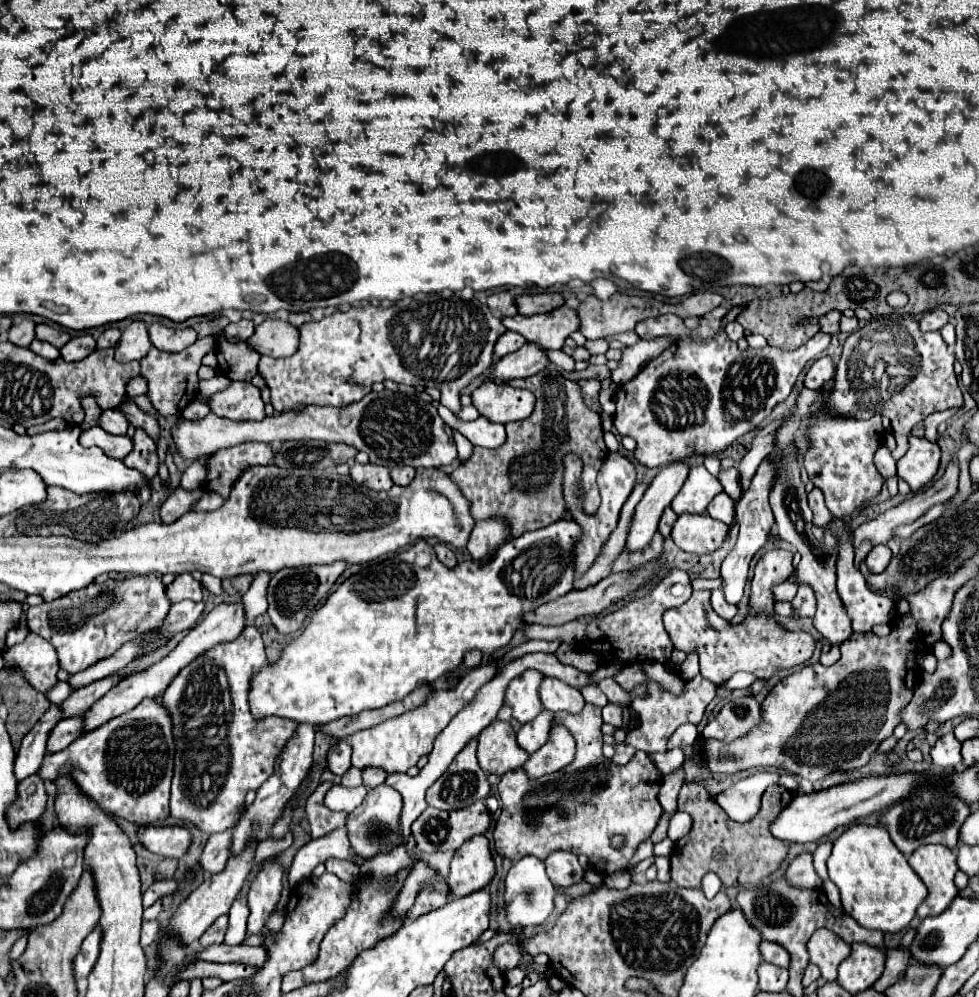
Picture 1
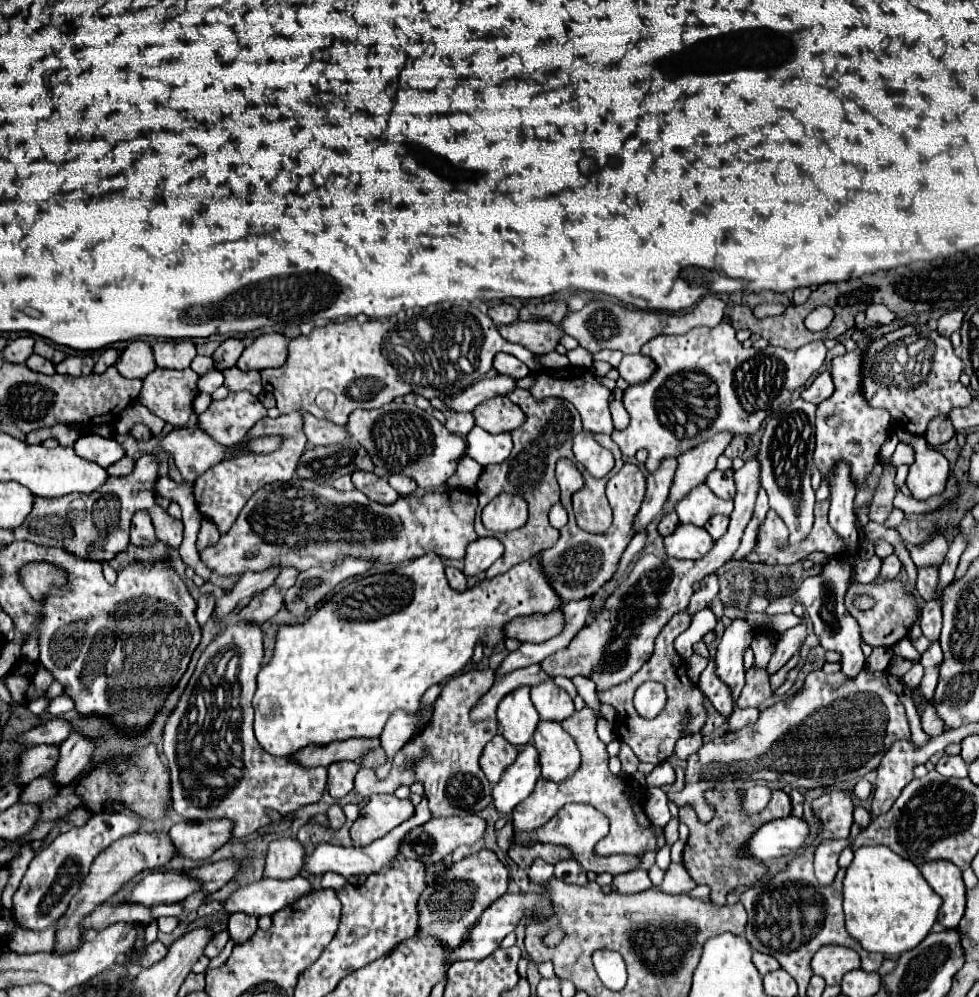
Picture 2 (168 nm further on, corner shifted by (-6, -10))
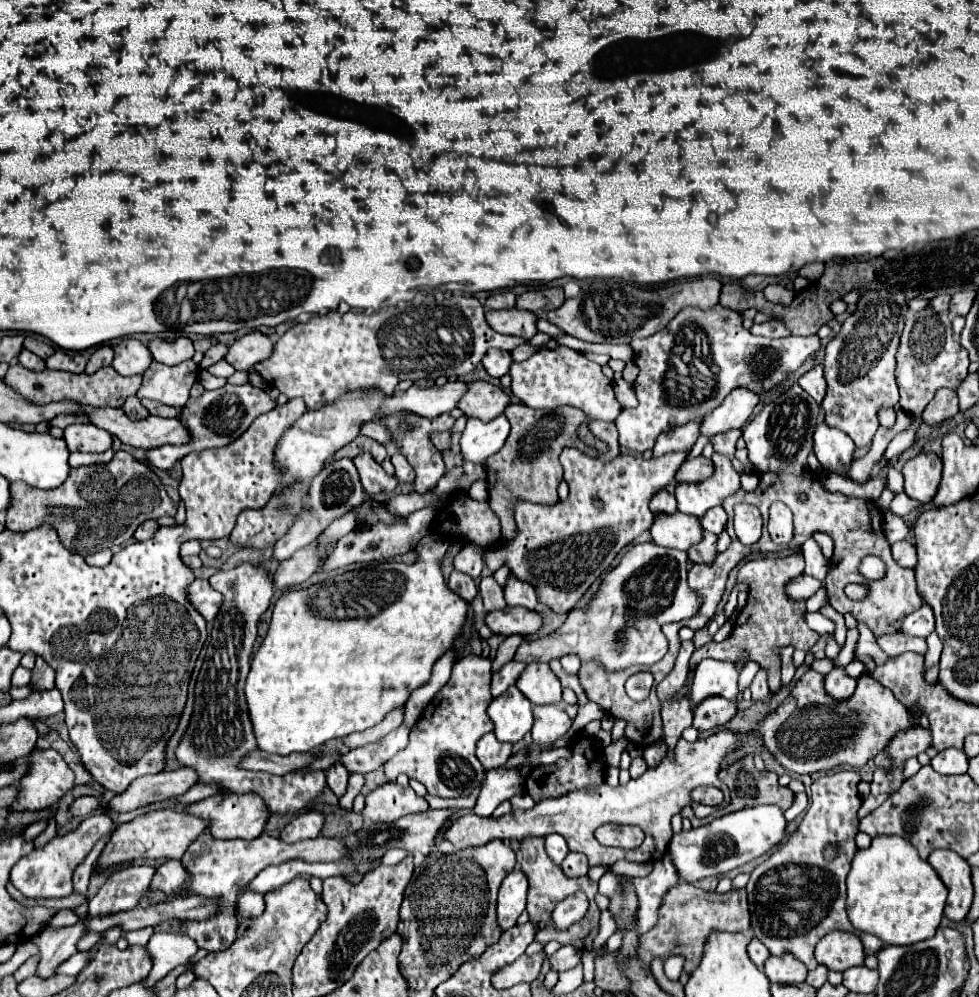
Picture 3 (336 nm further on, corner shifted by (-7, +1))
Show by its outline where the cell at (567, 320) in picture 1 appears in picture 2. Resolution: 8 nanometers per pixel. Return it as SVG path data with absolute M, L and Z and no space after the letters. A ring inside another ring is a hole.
M515 320L511 326L497 326L499 334L507 342L515 342L531 350L533 354L547 354L559 344L561 330L551 322L521 322Z

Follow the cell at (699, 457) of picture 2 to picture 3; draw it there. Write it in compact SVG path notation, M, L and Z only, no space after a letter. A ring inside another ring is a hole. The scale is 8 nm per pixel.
M744 389L732 391L732 395L728 395L728 399L724 399L724 403L716 407L716 411L708 415L708 419L702 421L700 435L712 439L718 433L740 429L748 421L758 401L760 401L758 395L752 395L752 391L744 391Z

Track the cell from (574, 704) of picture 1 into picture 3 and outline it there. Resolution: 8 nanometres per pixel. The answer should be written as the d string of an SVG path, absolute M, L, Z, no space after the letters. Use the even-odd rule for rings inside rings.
M532 663L520 675L516 687L530 699L532 705L552 705L562 701L560 679L544 663Z

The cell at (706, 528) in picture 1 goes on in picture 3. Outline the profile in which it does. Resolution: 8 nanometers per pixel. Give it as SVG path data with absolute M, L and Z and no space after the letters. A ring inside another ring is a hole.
M680 511L674 515L658 515L650 527L654 543L680 551L688 551L692 545L698 545L702 541L702 533L704 529L700 519Z

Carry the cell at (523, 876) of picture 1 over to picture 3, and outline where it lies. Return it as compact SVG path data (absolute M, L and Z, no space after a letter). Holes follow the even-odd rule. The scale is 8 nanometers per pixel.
M548 835L548 837L546 837L544 847L546 847L548 857L550 857L556 865L558 865L558 863L568 855L568 851L570 851L562 835Z

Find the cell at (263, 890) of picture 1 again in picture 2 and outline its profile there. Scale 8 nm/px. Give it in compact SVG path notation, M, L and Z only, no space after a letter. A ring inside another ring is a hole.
M277 838L269 844L265 876L287 880L299 874L305 860L305 848L295 838Z

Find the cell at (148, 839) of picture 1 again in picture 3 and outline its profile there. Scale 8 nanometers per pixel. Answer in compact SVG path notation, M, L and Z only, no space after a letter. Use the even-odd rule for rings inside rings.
M246 793L246 795L214 795L208 799L202 799L198 803L186 805L184 813L196 815L208 821L208 833L216 839L256 839L262 829L266 819L270 817L270 811L266 811L262 799L258 795Z

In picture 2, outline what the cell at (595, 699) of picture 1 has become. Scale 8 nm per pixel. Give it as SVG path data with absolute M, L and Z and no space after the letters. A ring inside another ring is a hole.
M755 458L747 460L743 468L735 470L735 510L731 514L729 530L723 538L715 542L715 546L699 560L677 560L677 558L657 558L653 554L643 554L633 566L627 580L623 580L605 600L605 606L599 614L595 614L593 622L581 628L581 632L571 640L571 644L555 654L547 656L541 662L545 674L555 676L587 676L595 682L597 692L613 688L627 678L631 678L653 654L653 640L663 630L663 626L671 620L673 614L685 610L689 606L689 598L693 596L693 582L705 578L713 570L719 570L739 548L745 526L751 520L757 490L759 490L759 462ZM617 632L625 634L625 646L617 652Z

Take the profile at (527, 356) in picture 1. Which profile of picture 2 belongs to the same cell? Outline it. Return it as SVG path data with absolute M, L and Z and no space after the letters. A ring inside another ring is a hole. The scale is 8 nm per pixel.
M495 376L495 378L487 378L481 380L473 386L469 386L467 390L463 390L459 396L451 398L449 402L445 402L445 406L457 414L461 412L473 412L473 408L489 398L495 396L505 396L507 392L511 392L515 388L515 380L513 378L505 378L505 376Z

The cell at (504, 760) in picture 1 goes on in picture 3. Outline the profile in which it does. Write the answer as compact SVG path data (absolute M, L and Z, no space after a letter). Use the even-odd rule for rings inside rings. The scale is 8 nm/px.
M486 733L478 741L476 755L486 771L494 769L494 767L502 767L512 755L512 743L500 743L494 733Z

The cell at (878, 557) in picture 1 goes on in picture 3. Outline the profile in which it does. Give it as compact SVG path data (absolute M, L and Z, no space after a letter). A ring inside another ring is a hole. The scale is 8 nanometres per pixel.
M900 541L892 545L892 557L900 567L914 567L916 565L916 547L908 541Z

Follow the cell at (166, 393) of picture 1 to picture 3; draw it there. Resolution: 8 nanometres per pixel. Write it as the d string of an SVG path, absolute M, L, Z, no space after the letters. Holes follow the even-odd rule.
M188 359L180 365L164 365L158 361L152 361L152 365L144 371L142 387L138 389L138 397L146 397L164 405L172 407L184 407L188 401L190 387L196 383L200 373L200 367Z

